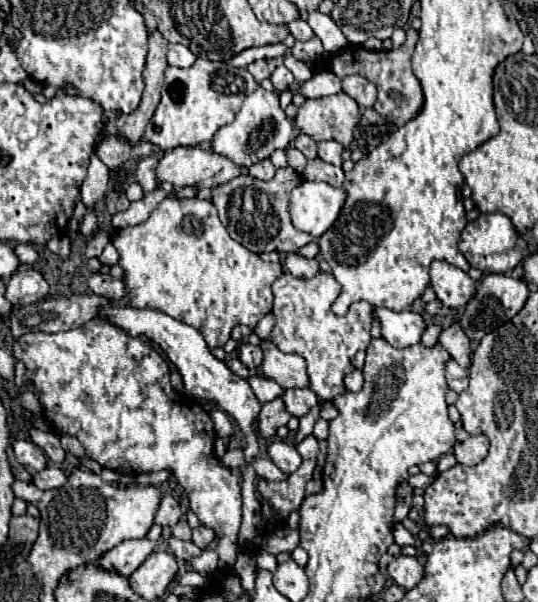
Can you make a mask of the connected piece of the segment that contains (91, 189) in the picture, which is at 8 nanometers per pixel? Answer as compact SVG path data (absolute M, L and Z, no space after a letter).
M96 152L90 154L90 166L88 166L88 176L82 184L82 202L86 208L92 208L106 196L108 192L108 182L110 182L110 170L108 166L98 158Z

